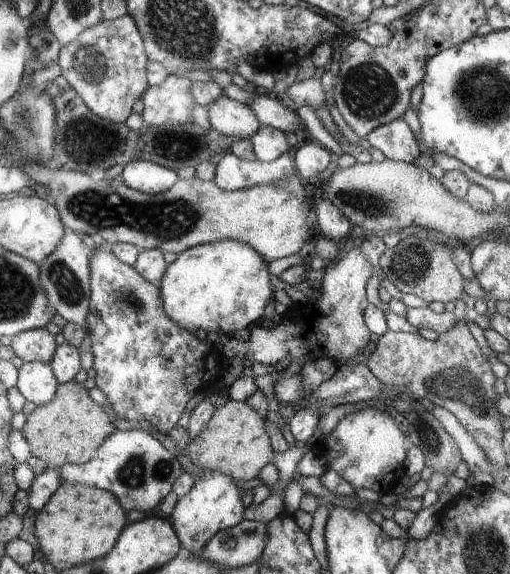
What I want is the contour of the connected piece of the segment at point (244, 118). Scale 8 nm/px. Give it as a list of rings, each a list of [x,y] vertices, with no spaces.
[[[220,96],[208,105],[211,127],[234,140],[252,138],[261,128],[259,119],[248,104]]]

